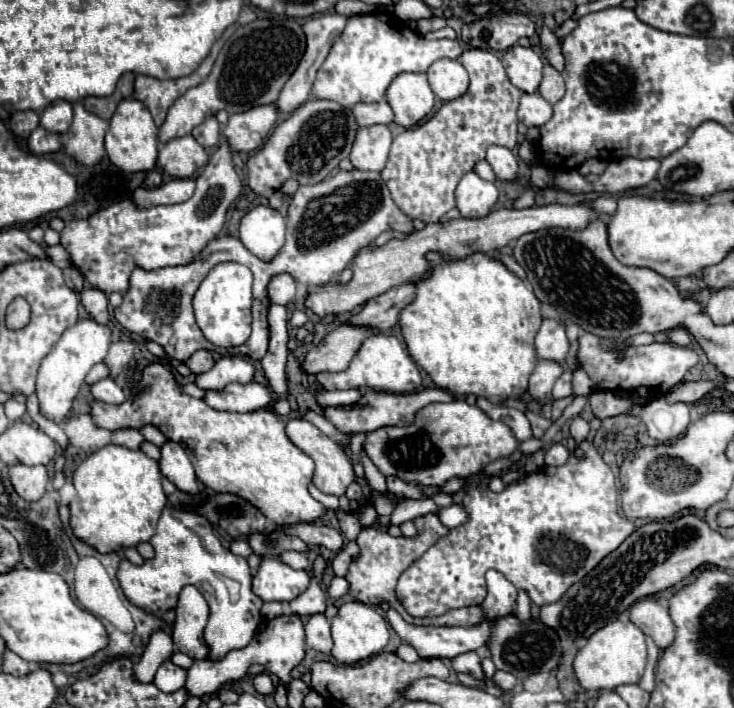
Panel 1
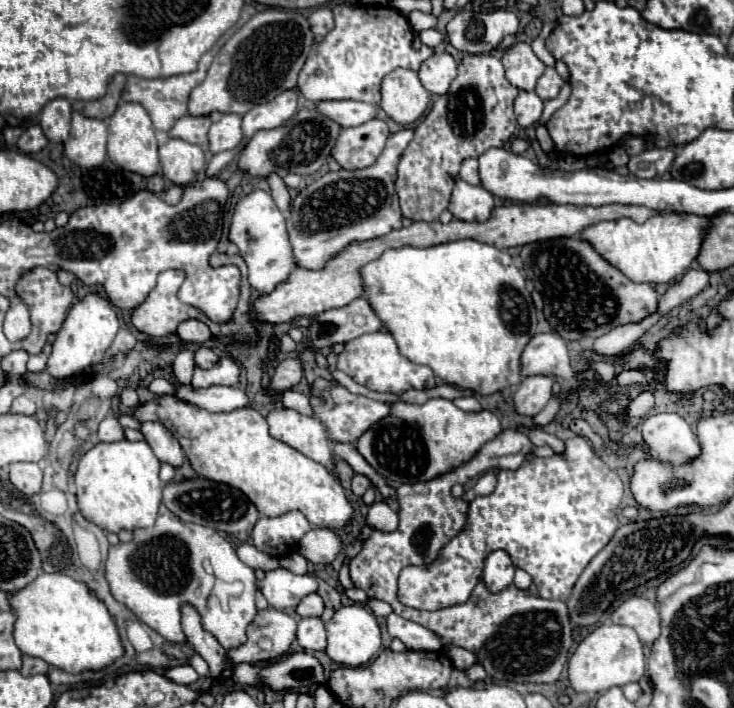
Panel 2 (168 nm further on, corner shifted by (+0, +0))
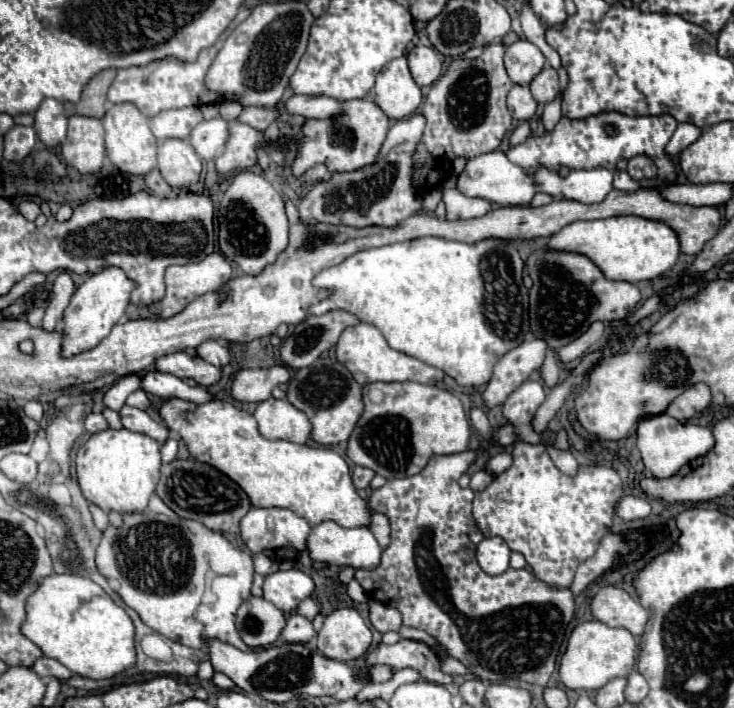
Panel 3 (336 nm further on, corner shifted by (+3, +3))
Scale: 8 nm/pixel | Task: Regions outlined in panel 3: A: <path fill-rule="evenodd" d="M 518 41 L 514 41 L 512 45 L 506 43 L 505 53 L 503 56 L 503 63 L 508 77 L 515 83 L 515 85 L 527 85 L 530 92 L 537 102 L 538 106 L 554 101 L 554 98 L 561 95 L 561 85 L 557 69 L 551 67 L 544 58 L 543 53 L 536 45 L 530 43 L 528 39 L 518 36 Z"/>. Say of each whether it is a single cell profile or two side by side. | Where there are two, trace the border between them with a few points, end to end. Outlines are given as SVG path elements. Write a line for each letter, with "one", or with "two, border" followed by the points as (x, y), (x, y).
A: two, border (546, 61), (531, 79), (529, 85)

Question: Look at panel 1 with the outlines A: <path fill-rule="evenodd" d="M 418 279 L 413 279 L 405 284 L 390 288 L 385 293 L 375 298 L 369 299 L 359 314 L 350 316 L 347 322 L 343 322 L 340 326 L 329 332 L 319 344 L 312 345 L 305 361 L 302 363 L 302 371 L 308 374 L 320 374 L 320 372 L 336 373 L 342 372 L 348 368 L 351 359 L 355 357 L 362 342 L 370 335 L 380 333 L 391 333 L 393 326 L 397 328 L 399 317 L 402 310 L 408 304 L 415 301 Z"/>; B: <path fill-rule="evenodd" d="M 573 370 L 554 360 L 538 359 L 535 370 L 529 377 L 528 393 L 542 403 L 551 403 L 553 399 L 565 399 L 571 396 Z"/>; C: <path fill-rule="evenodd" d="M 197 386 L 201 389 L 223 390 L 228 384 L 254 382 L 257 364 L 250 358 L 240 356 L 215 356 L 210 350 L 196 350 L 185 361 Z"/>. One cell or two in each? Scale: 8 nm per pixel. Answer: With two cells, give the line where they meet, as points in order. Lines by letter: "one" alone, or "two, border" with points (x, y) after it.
A: two, border (348, 321), (374, 325), (380, 332)
B: two, border (564, 364), (562, 372), (552, 385), (552, 399)
C: two, border (216, 358), (209, 369), (198, 373), (194, 377)

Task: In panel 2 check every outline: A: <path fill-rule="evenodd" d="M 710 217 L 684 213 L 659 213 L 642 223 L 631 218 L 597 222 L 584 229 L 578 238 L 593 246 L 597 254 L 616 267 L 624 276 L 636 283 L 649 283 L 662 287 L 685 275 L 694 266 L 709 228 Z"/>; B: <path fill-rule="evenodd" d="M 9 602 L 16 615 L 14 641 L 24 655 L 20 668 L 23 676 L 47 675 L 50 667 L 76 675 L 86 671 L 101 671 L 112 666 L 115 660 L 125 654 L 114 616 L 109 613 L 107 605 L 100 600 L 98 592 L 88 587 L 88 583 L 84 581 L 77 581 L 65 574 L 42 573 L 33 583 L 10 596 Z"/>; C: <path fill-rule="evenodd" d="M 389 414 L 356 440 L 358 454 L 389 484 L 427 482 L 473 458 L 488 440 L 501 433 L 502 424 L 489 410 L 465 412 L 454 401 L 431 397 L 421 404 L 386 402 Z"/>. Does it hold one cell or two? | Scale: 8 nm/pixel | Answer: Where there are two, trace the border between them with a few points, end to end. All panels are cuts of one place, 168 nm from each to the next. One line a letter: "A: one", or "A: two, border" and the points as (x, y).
A: one
B: two, border (24, 655), (41, 657), (50, 666)
C: one

